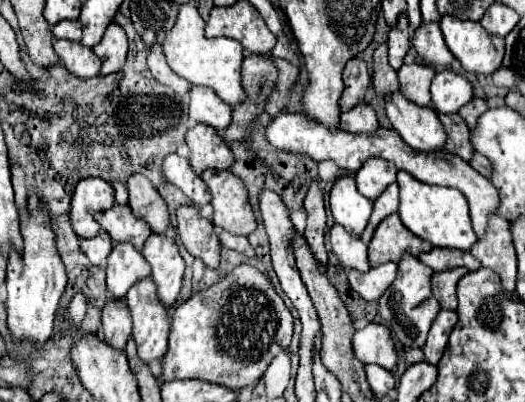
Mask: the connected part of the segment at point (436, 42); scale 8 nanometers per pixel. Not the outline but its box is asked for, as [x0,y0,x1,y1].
[412,22,452,66]

